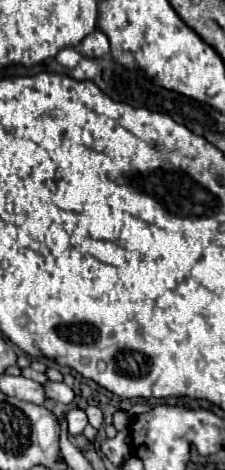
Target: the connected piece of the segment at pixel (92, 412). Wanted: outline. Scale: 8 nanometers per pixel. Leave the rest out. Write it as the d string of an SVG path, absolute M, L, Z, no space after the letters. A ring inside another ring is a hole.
M87 406L87 408L85 408L85 414L87 414L87 418L89 418L89 424L99 430L103 422L102 411L99 410L97 406Z

